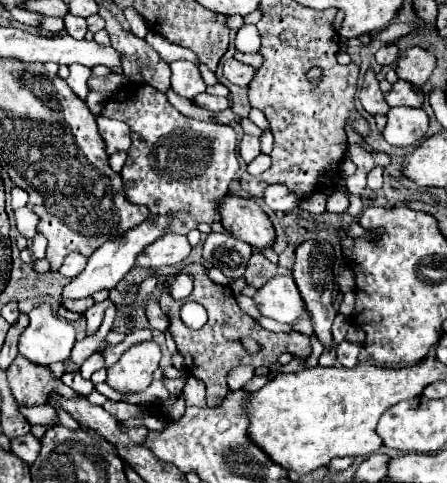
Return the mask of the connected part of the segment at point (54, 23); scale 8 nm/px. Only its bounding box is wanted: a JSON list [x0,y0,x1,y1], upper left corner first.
[44,16,64,34]

